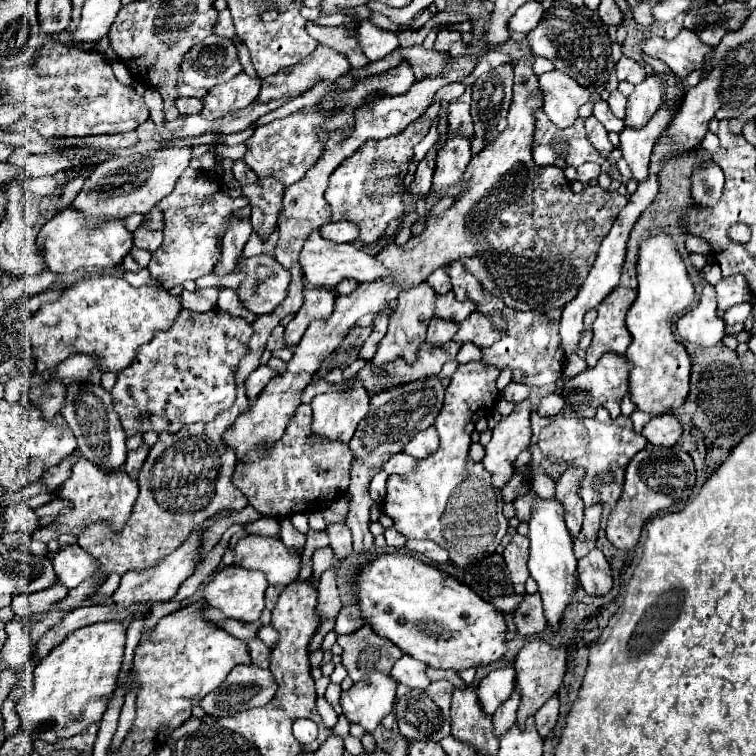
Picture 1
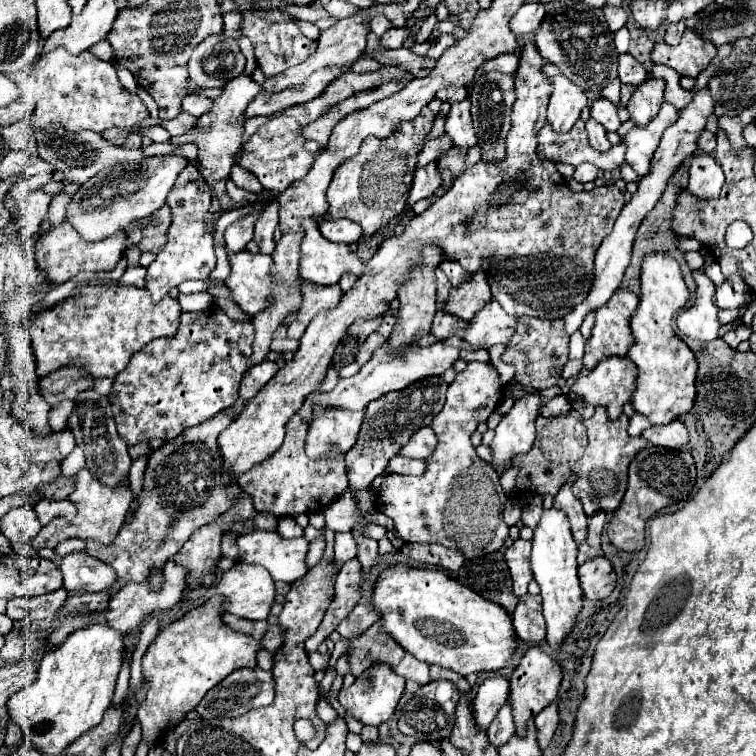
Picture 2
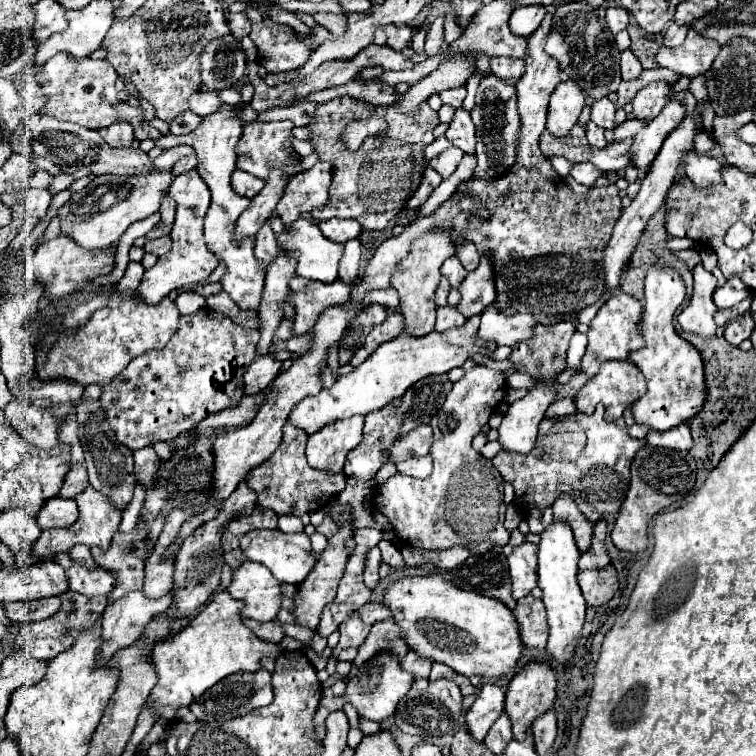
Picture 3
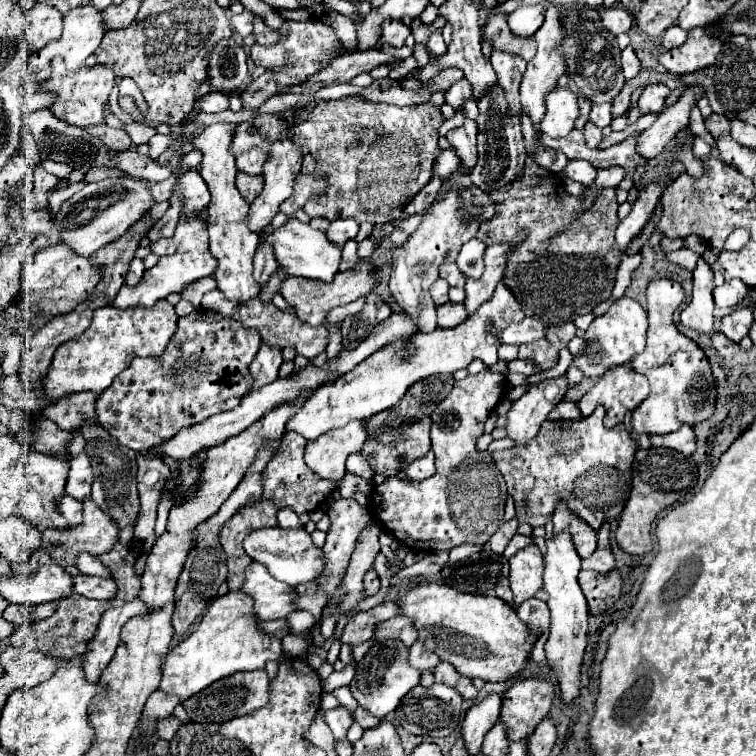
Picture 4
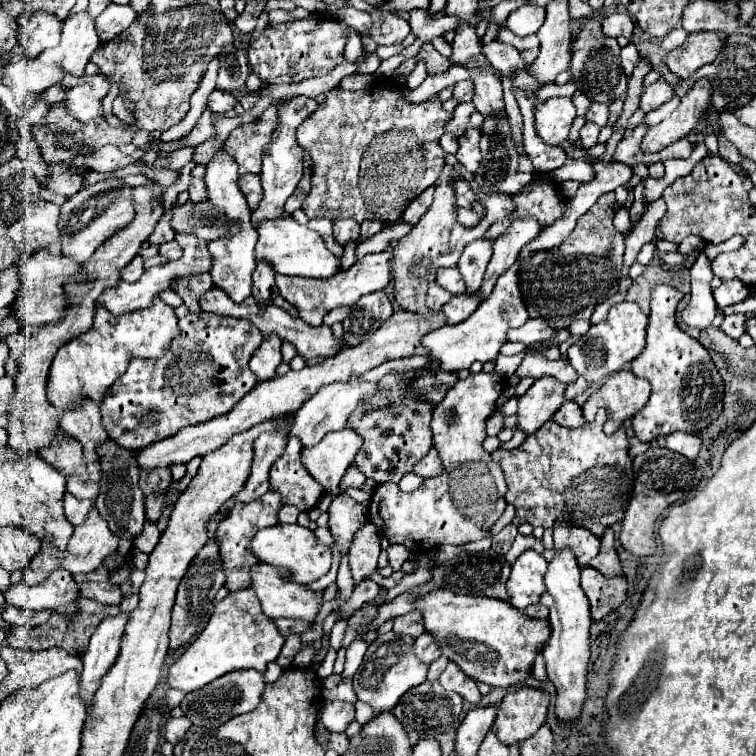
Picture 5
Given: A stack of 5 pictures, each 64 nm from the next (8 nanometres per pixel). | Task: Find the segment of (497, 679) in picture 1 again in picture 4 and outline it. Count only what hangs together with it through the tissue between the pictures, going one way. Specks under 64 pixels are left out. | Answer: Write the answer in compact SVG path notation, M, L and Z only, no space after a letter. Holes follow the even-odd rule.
M488 694L484 700L480 700L476 706L472 706L466 712L466 718L462 724L462 738L466 742L468 752L472 752L472 754L480 752L480 746L482 746L486 732L500 718L500 708L502 708L502 696Z

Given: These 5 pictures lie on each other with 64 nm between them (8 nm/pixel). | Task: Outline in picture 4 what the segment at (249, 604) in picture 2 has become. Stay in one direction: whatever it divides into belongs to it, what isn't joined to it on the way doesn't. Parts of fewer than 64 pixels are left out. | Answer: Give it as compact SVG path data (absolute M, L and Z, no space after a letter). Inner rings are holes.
M258 562L248 564L240 592L252 596L254 616L258 620L284 618L286 614L290 614L294 610L294 606L290 604L294 600L292 588L288 584L272 578L270 572Z

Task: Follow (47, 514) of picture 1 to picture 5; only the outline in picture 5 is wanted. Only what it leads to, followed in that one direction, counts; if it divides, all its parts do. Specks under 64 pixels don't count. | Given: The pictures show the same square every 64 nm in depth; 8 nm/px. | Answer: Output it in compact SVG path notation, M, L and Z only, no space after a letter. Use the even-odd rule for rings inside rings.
M68 492L64 494L64 512L66 512L66 518L70 520L72 526L78 526L86 520L86 514L88 514L90 506L92 506L90 500L78 500Z

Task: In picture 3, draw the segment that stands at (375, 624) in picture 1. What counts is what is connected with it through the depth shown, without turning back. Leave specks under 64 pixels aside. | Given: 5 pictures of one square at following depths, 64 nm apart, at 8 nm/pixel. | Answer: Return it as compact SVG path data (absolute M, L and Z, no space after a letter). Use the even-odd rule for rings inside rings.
M422 574L422 576L404 576L392 582L384 594L384 606L390 608L392 618L396 620L400 634L404 636L410 650L414 650L420 658L428 658L432 662L440 662L450 666L454 672L462 676L486 676L486 678L500 678L514 670L520 654L522 654L522 640L518 634L518 622L514 614L504 608L498 600L480 596L476 592L468 592L456 588L456 584L444 580L440 574Z

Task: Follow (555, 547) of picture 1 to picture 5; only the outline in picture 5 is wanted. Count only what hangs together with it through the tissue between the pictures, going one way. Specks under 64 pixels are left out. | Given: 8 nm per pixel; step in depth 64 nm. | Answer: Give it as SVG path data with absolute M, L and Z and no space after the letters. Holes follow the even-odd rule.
M568 548L556 550L554 558L548 562L548 570L544 576L544 584L548 594L554 598L554 606L550 608L550 638L542 648L548 678L556 686L556 714L560 720L572 720L580 714L584 698L586 698L586 672L590 658L590 606L588 598L580 588L580 572L576 558Z

